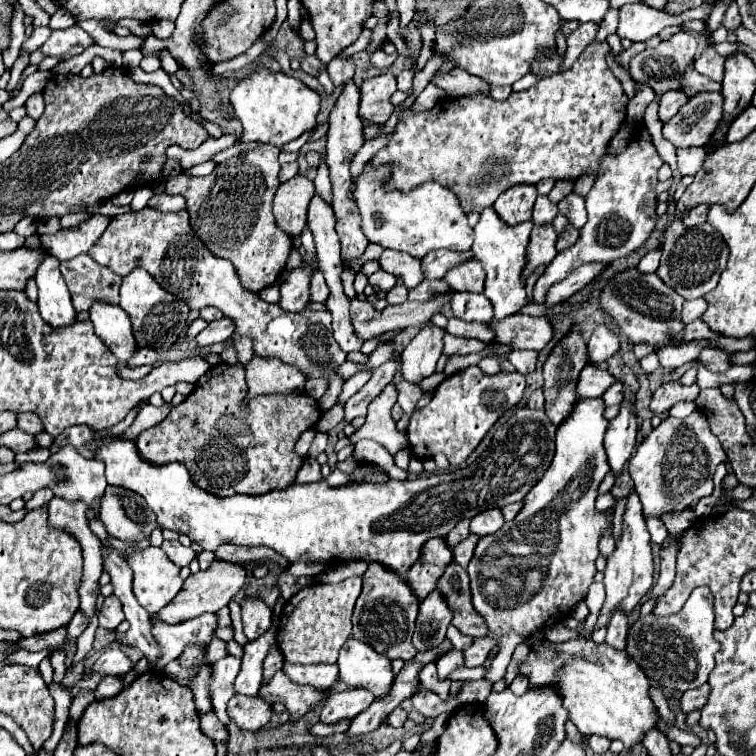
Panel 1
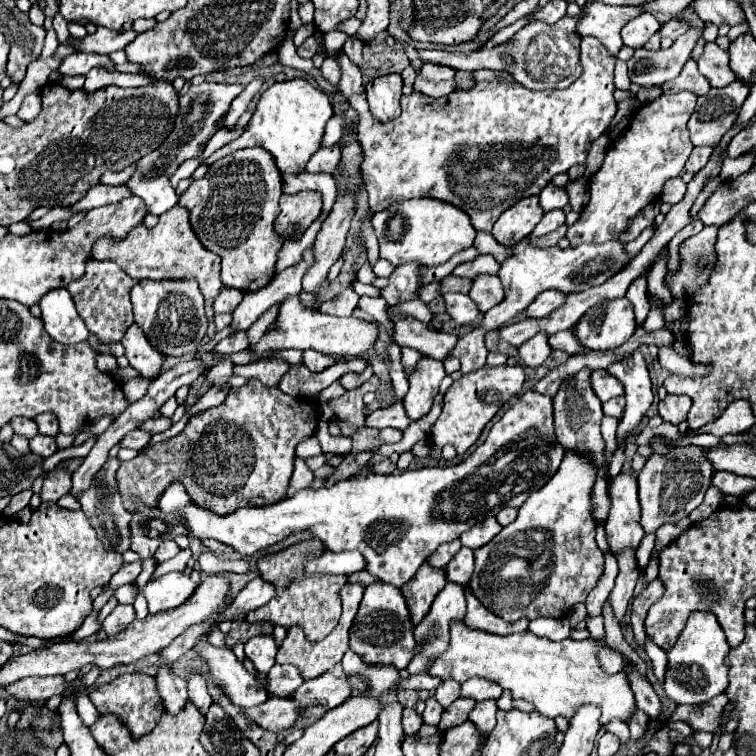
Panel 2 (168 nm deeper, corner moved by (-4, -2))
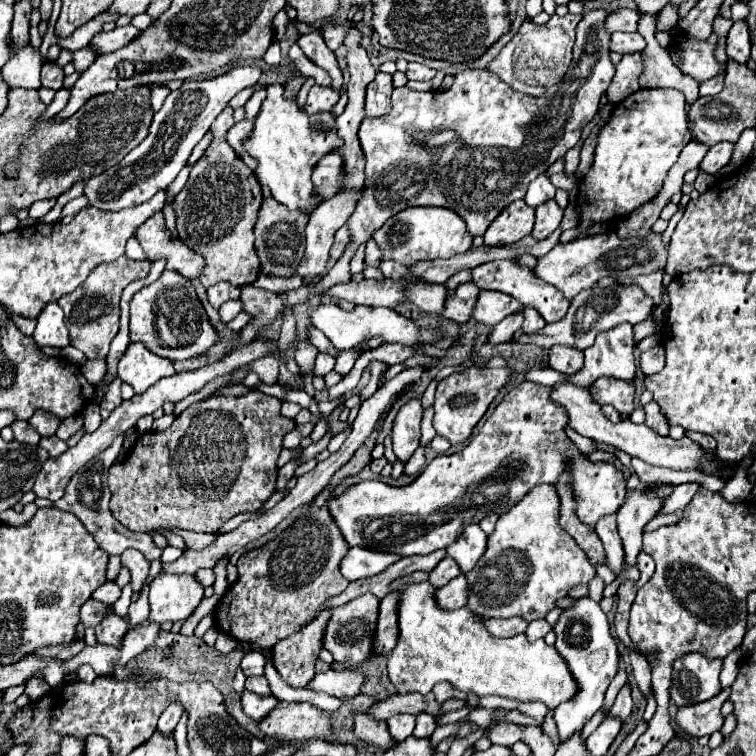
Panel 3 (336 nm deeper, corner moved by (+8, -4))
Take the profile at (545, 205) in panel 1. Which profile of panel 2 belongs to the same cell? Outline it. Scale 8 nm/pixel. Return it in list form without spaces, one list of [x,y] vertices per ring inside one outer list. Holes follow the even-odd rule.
[[[552,182],[540,192],[540,206],[544,212],[556,210],[556,208],[564,208],[568,204],[568,194],[564,188],[554,186]]]

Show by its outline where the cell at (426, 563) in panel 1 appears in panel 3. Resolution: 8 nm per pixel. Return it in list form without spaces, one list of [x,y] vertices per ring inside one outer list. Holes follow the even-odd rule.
[[[390,592],[380,600],[380,616],[378,616],[378,628],[376,628],[376,648],[374,654],[388,654],[396,646],[396,636],[400,630],[396,628],[396,604],[400,600],[400,592]]]

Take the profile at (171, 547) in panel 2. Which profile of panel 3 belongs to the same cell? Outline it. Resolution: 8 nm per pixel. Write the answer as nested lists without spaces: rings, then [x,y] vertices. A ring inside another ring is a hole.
[[[118,436],[104,452],[100,452],[100,456],[94,456],[92,460],[88,460],[88,464],[84,464],[84,468],[80,468],[70,484],[66,486],[66,494],[54,502],[54,506],[62,508],[62,510],[68,510],[72,514],[76,514],[78,518],[84,518],[86,522],[86,528],[90,530],[90,534],[94,536],[96,544],[100,544],[100,548],[104,552],[108,552],[108,555],[121,555],[126,548],[138,548],[146,560],[158,560],[162,556],[162,548],[158,548],[152,540],[152,536],[148,532],[133,532],[125,526],[122,526],[110,512],[108,508],[108,500],[110,500],[110,492],[108,492],[108,484],[106,484],[106,478],[108,478],[108,470],[110,466],[114,464],[120,448],[122,448],[122,442],[124,442],[124,436]]]

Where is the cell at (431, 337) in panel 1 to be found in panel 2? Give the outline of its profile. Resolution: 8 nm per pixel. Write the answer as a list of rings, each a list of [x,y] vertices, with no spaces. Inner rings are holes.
[[[428,356],[418,362],[418,372],[408,376],[410,390],[404,396],[404,410],[412,422],[420,420],[430,412],[434,396],[438,394],[438,386],[444,376],[446,372],[442,362]]]

